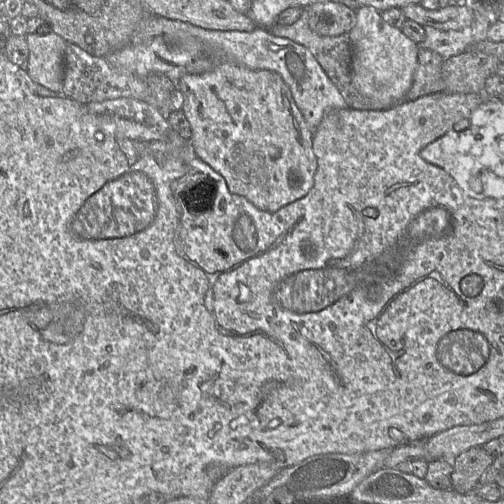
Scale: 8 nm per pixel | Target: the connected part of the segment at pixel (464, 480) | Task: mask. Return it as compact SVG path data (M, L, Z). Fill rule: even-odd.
M483 446L472 447L458 455L451 460L451 489L461 494L473 492L493 460Z

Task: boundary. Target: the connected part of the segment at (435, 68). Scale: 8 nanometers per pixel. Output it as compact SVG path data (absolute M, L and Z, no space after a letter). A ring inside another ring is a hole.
M419 45L417 68L404 100L412 101L425 95L444 92L445 83L441 71L444 60L439 53Z

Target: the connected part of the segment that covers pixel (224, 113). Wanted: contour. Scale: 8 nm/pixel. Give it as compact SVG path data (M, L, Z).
M224 62L209 72L182 76L176 83L175 89L179 90L184 97L182 112L191 127L191 147L193 152L224 178L230 193L245 197L260 210L276 212L283 206L303 198L311 190L317 169L317 160L312 148L313 133L298 109L290 88L278 73L271 70L252 70L234 62Z

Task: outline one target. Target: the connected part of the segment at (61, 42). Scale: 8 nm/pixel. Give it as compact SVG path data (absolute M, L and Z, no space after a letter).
M52 31L46 35L27 34L27 74L33 82L61 93L67 42Z

